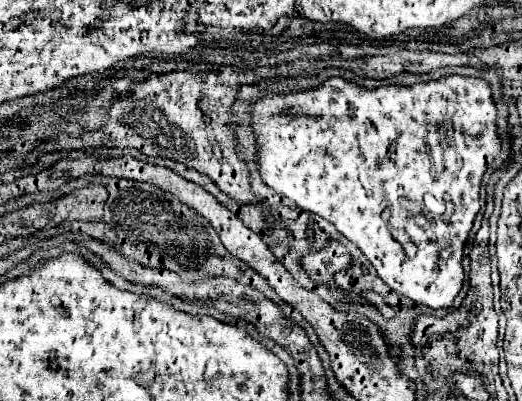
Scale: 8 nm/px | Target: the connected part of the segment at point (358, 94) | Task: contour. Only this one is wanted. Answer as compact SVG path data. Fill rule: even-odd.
M333 76L321 82L313 90L303 92L267 92L257 102L249 104L249 126L255 134L255 150L257 150L257 166L261 172L261 180L273 188L277 194L293 200L299 208L313 212L325 220L329 220L349 242L353 242L365 258L373 264L379 278L397 294L413 300L415 304L425 304L433 310L449 308L455 296L463 286L463 250L473 228L473 220L479 212L479 190L481 180L487 168L493 166L493 160L501 154L501 134L497 132L497 106L491 94L491 84L481 78L471 76L447 76L431 82L419 82L415 86L399 86L389 84L381 88L367 90L353 80L343 76Z

